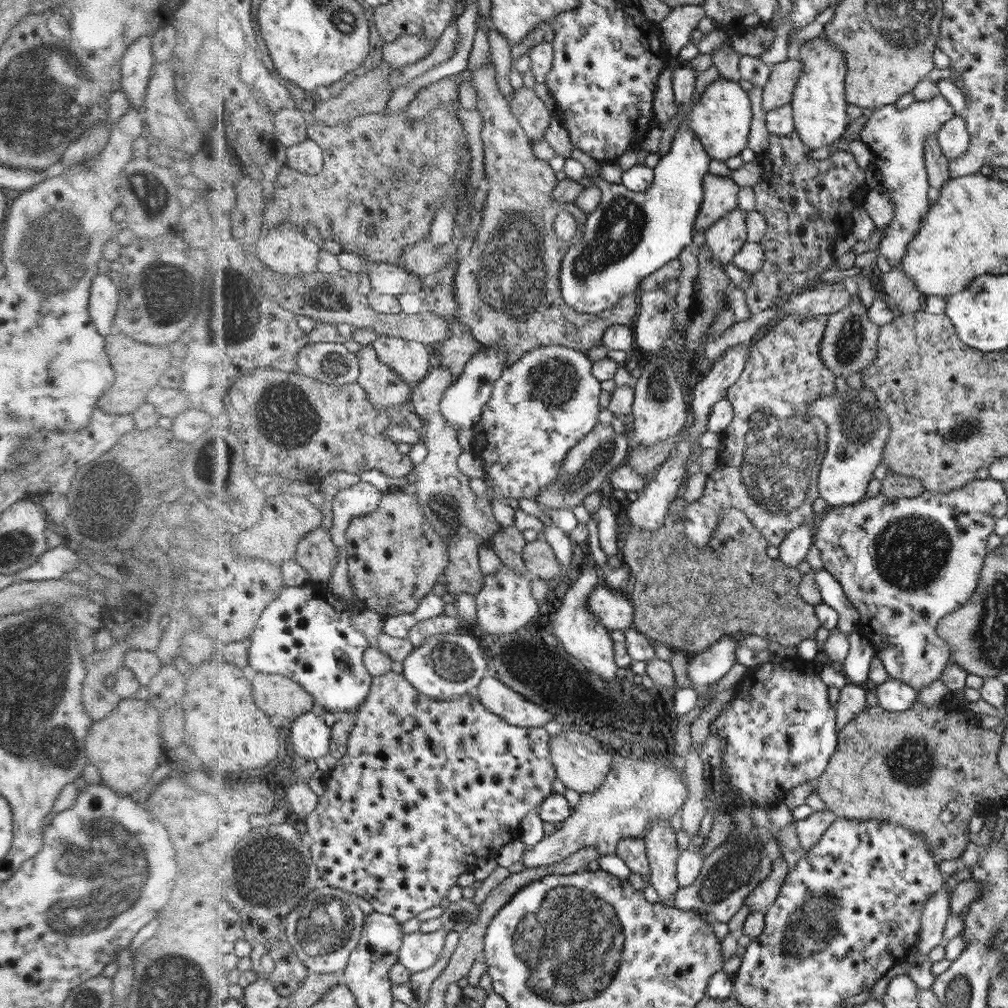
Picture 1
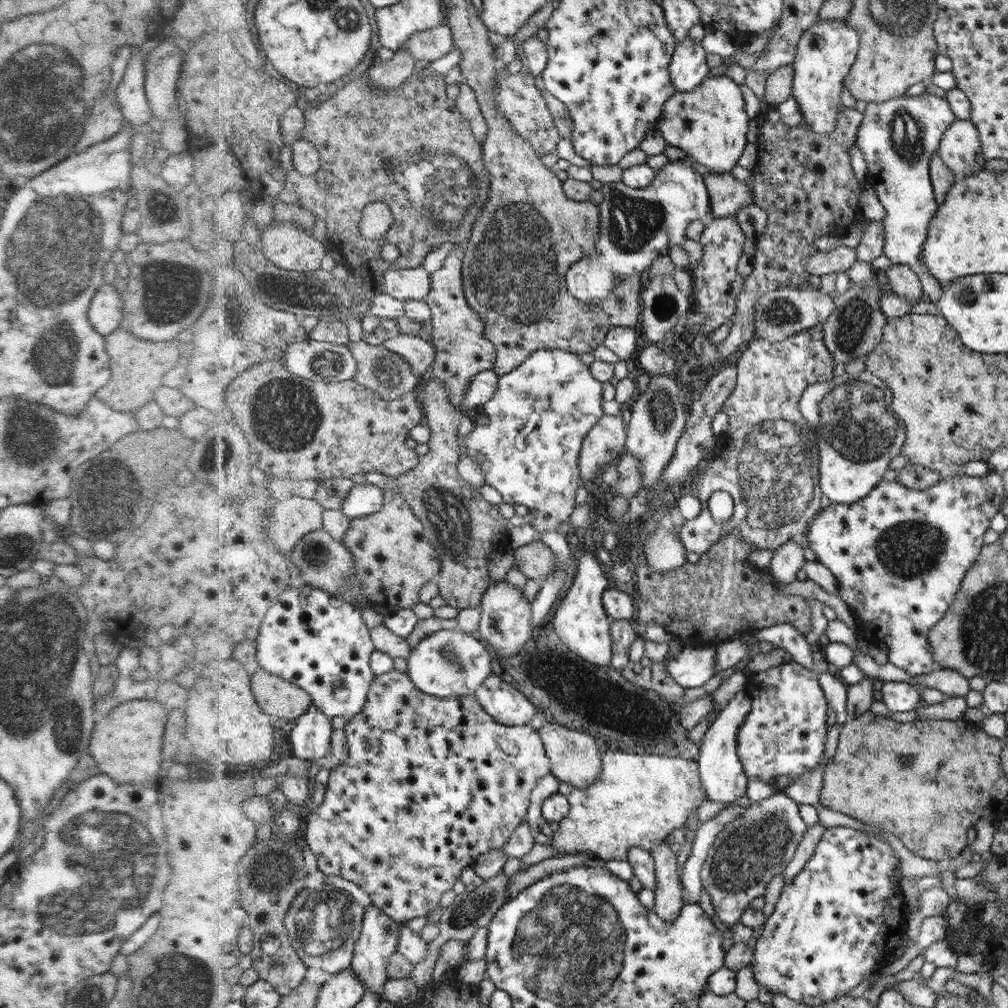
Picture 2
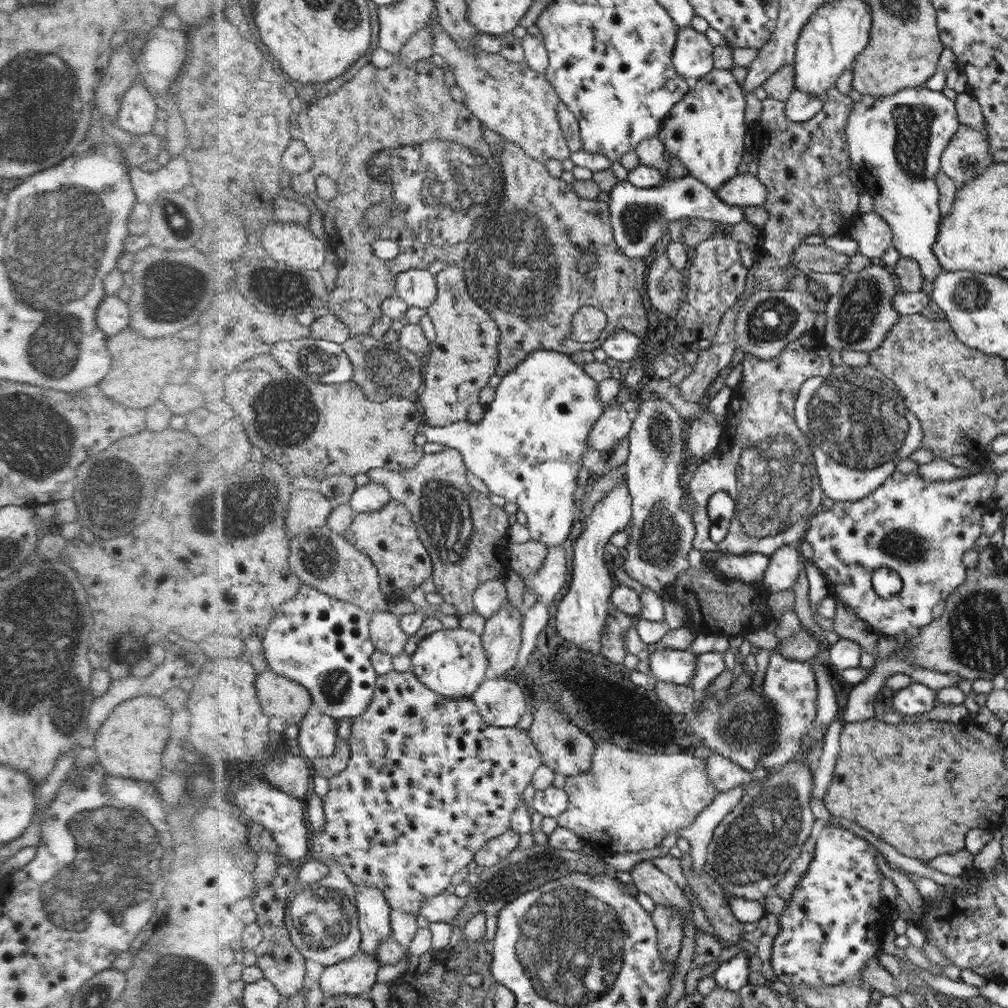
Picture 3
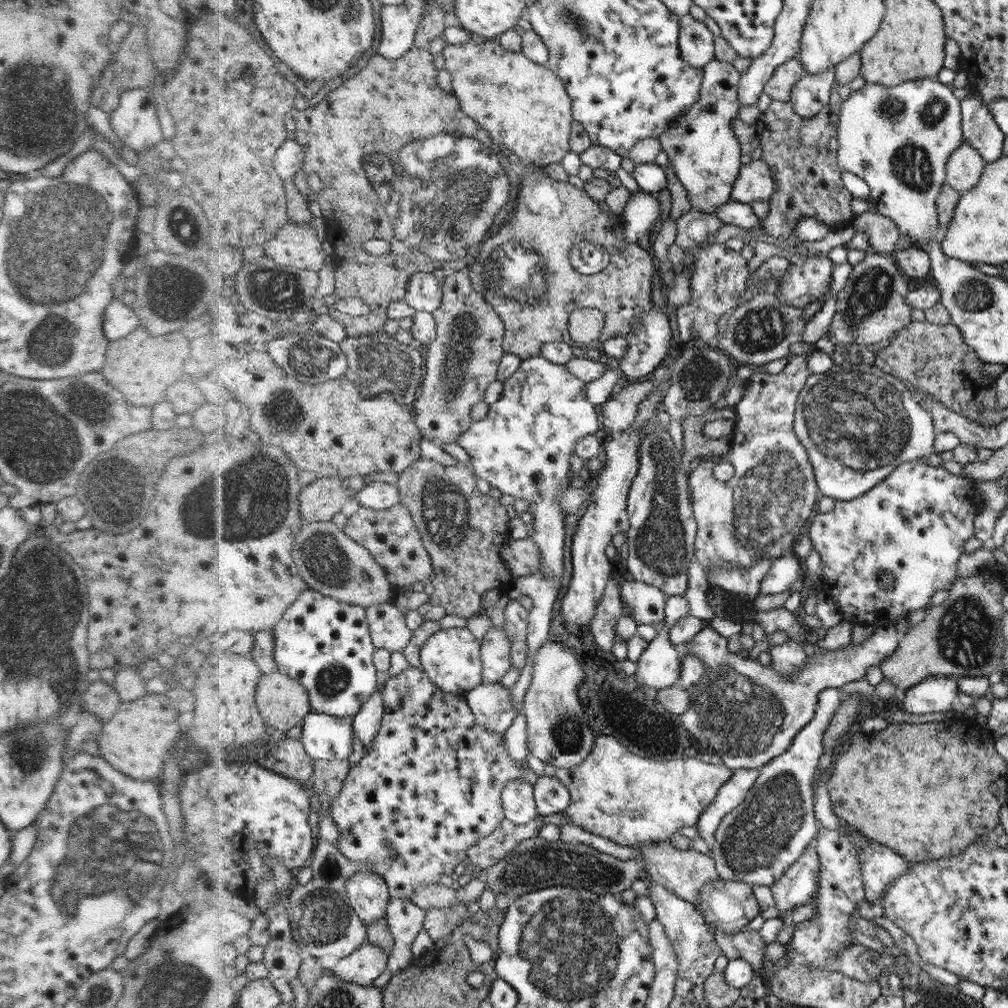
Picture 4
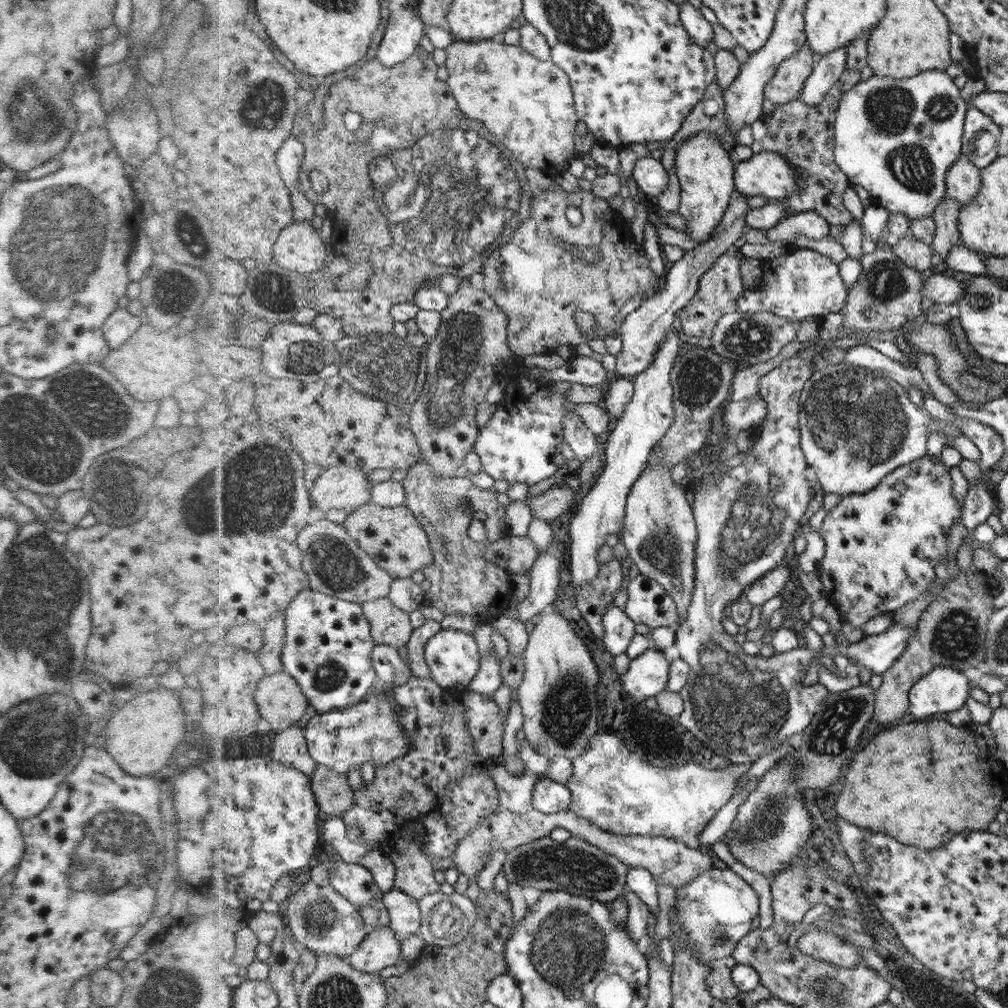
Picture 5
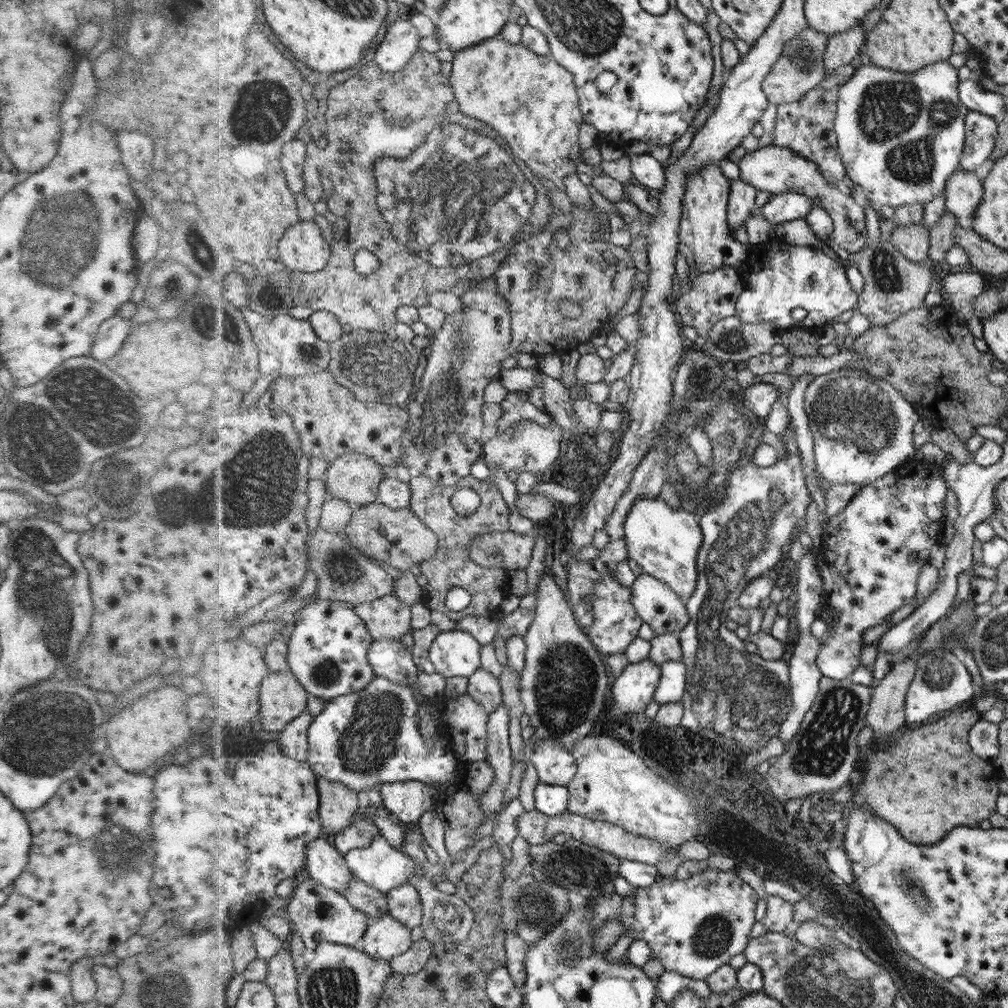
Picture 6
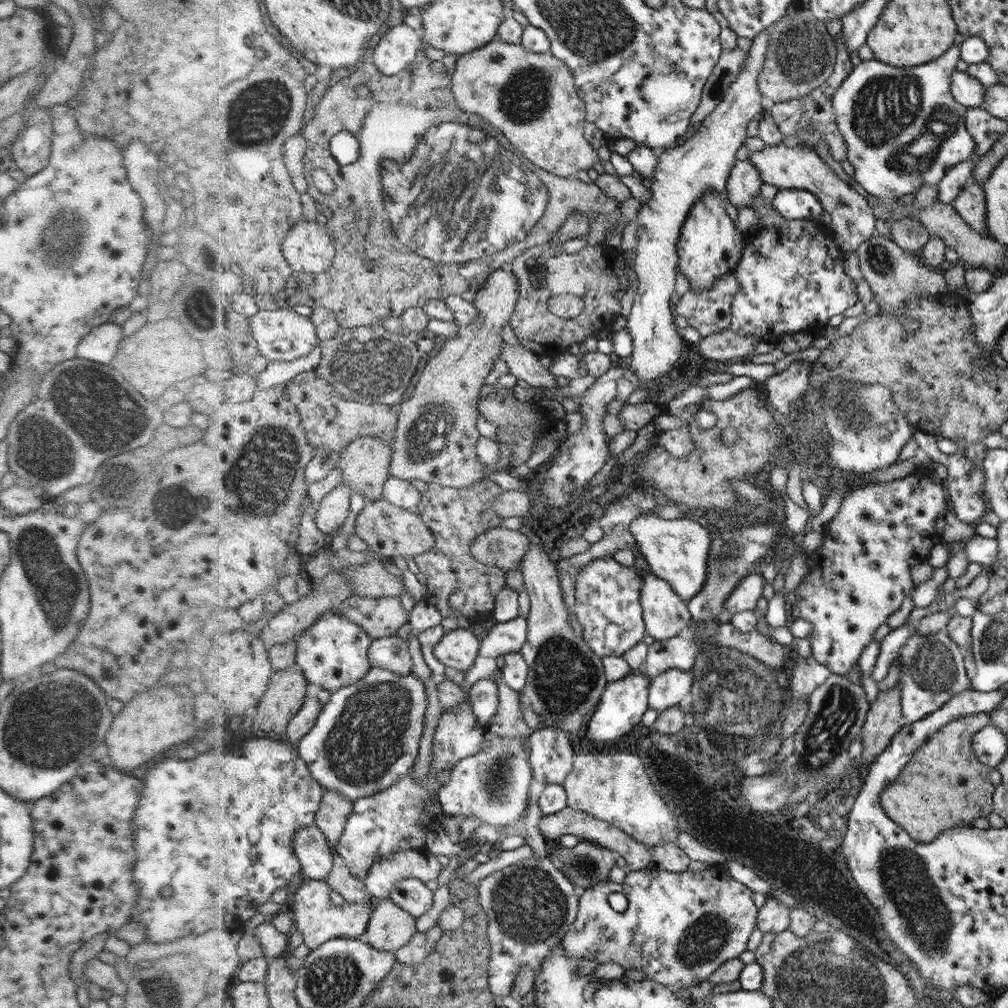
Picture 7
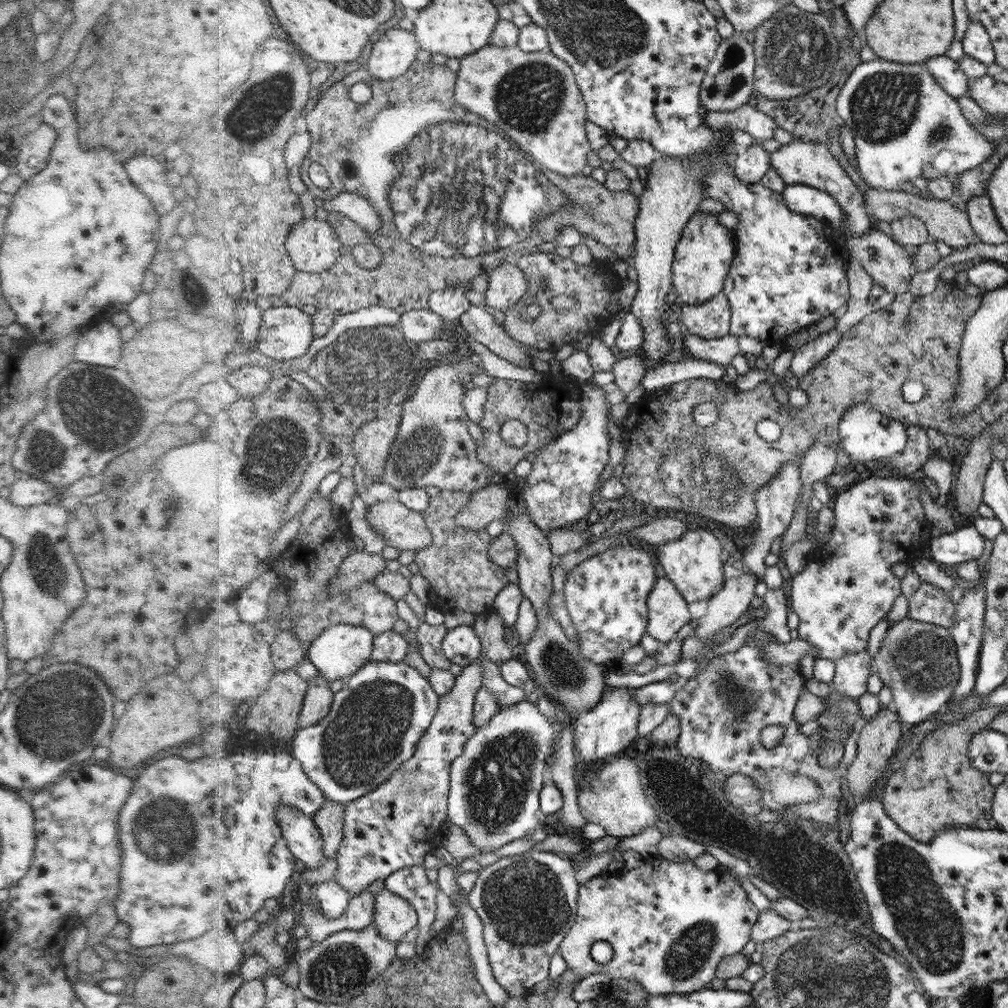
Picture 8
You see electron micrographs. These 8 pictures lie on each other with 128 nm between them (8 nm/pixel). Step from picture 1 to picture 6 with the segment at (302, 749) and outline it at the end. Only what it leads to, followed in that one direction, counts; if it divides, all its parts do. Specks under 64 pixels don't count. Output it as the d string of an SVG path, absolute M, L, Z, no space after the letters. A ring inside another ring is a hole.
M376 676L370 683L370 686L361 692L344 695L332 701L326 702L325 708L317 717L315 717L309 730L309 762L316 769L316 772L319 774L319 778L326 777L334 782L338 781L347 784L351 789L357 790L358 792L372 790L372 788L380 789L382 786L390 783L414 780L420 780L425 783L430 783L431 785L436 785L440 788L440 792L445 792L448 788L450 788L450 786L454 786L454 784L458 782L460 768L462 767L462 760L459 755L454 755L454 758L450 756L450 764L444 764L444 768L440 768L440 764L438 764L438 770L434 770L434 768L432 768L432 762L428 760L428 756L430 756L430 752L428 752L428 741L425 739L425 735L421 731L420 712L421 702L417 699L417 691L414 685L402 684L400 682L394 682L392 678Z

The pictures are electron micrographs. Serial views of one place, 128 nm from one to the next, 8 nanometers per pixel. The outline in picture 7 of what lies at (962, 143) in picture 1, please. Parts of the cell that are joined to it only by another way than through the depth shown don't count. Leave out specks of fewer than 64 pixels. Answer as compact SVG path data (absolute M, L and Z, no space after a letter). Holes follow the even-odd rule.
M970 180L955 194L953 209L977 232L991 237L987 229L985 192L981 184Z

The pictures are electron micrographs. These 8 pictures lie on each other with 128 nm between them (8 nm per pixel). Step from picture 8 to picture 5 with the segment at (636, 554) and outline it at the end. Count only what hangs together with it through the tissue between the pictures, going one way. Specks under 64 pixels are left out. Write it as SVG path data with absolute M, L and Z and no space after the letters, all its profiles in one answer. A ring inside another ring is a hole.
M611 602L604 611L602 624L605 628L605 633L602 638L604 646L612 655L618 656L624 654L632 637L636 634L636 624L626 615L626 611L622 611Z

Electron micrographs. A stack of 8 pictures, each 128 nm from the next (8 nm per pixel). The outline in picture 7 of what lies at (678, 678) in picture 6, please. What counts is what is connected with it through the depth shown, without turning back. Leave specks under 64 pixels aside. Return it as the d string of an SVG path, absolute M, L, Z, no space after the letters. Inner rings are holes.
M671 668L651 679L649 686L649 708L662 712L674 705L687 702L694 686L691 670Z

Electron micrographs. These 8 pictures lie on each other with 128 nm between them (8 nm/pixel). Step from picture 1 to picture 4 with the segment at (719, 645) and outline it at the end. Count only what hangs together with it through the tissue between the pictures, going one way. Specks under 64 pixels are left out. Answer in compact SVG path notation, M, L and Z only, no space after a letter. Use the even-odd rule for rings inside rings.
M659 622L657 635L640 655L634 676L638 686L658 689L671 687L680 678L683 653L669 639L669 629Z

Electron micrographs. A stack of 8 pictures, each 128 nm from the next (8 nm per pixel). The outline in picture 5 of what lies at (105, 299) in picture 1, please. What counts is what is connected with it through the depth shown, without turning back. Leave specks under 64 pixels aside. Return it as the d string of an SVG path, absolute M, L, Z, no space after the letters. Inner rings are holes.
M116 307L102 326L104 340L109 350L120 349L120 346L138 330L138 326L141 326L143 321L143 317L132 315L126 307Z

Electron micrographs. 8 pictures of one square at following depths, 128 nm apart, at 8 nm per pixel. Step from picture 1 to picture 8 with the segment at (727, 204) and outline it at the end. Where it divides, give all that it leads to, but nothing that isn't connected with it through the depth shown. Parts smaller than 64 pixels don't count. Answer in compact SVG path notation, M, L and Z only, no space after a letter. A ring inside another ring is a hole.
M792 141L791 143L780 145L778 150L769 154L771 166L776 169L780 178L786 185L805 184L817 188L836 200L839 208L845 214L845 232L838 228L843 239L861 237L868 233L872 227L872 218L866 212L865 199L860 190L854 186L854 182L846 176L846 172L840 168L836 158L830 154L825 143L803 143L802 141Z

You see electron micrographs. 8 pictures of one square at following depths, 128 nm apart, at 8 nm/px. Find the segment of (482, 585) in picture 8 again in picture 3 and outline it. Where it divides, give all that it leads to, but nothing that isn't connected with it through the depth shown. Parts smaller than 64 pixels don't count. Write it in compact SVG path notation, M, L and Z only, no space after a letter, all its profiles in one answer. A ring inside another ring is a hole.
M446 447L436 454L427 455L422 459L421 465L405 471L392 471L385 468L376 468L368 472L370 483L382 484L390 490L392 499L402 502L412 512L414 522L420 529L420 541L426 544L428 552L433 555L435 562L434 581L436 592L441 594L445 602L453 604L457 608L457 614L474 612L474 591L483 582L500 579L506 571L502 569L500 554L506 550L509 544L508 513L498 505L494 505L490 499L480 491L474 490L468 483L468 470L464 465L460 449Z

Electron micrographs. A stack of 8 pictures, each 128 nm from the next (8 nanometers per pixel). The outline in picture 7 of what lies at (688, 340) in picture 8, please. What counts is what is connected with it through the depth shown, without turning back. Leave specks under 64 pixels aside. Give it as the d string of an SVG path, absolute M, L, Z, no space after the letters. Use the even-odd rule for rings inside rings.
M729 327L718 334L702 337L697 347L704 359L736 362L747 360L759 340L754 336L742 336Z

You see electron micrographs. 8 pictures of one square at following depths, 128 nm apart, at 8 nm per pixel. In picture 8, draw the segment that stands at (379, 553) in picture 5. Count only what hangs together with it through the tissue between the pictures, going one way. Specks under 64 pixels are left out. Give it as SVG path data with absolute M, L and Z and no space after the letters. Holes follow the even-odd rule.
M401 500L369 503L366 518L375 532L385 539L388 546L393 546L399 550L417 552L432 546L435 541L433 530L429 527L425 514L412 510Z

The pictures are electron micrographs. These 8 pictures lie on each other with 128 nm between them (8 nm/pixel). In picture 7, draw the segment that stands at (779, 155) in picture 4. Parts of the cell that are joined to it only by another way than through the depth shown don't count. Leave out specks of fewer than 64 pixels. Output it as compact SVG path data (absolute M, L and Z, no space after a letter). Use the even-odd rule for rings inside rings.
M838 34L838 60L834 65L834 74L824 84L820 85L813 93L807 94L805 97L799 97L798 99L788 100L786 102L771 103L769 111L773 116L775 122L779 125L780 131L784 135L783 142L793 142L796 138L798 131L808 131L812 133L814 131L822 134L822 139L827 142L830 154L836 162L840 162L844 165L847 164L848 158L848 145L845 142L844 136L842 136L841 128L837 126L835 121L835 111L831 103L833 94L837 91L837 88L844 82L844 79L852 72L853 66L850 62L849 53L845 49L845 42L843 42L843 36Z

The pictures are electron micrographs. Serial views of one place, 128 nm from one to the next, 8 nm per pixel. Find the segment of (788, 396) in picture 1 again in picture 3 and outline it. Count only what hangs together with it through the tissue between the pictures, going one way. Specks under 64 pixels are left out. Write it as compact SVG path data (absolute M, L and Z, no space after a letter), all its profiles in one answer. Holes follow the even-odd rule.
M814 330L806 331L803 337L790 342L778 357L772 360L756 358L752 354L739 357L742 366L742 381L735 386L734 396L727 407L727 419L724 422L723 443L715 450L715 454L692 467L687 477L687 490L695 500L693 523L695 535L693 548L702 552L732 553L743 555L760 553L770 556L781 546L797 546L809 532L810 518L816 508L822 504L824 493L820 476L816 474L812 447L809 445L805 431L797 425L796 403L800 396L801 385L816 376L832 375L834 368L827 347ZM718 491L726 491L735 502L735 509L727 535L720 543L713 543L709 530L713 522L708 516L707 504L710 497Z

